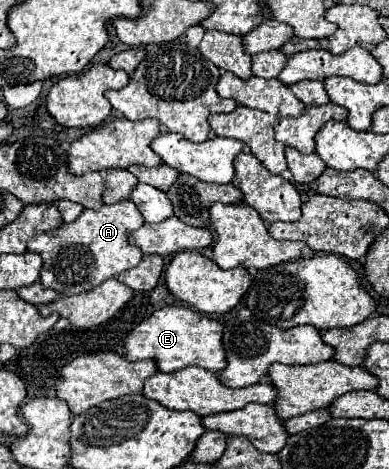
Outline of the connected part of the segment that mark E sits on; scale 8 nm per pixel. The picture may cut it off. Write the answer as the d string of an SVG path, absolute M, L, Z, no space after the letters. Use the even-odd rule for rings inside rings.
M171 305L157 309L149 319L141 321L127 337L125 343L125 357L129 361L141 361L141 359L155 359L159 365L159 371L179 371L189 365L203 367L213 373L221 373L225 369L225 349L223 349L223 325L215 319L209 319L207 315L183 307L183 305Z

